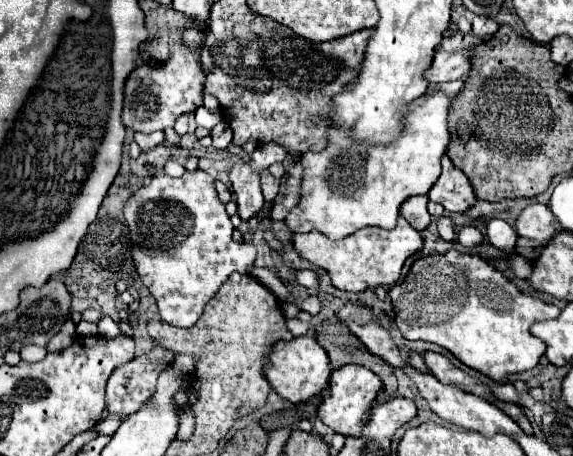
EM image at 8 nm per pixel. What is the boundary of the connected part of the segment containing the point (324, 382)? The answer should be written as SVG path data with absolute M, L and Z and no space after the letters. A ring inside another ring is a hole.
M313 335L293 337L291 341L279 341L273 345L269 363L265 365L265 377L283 399L291 403L301 403L321 393L321 389L329 385L329 377L331 377L329 357Z

